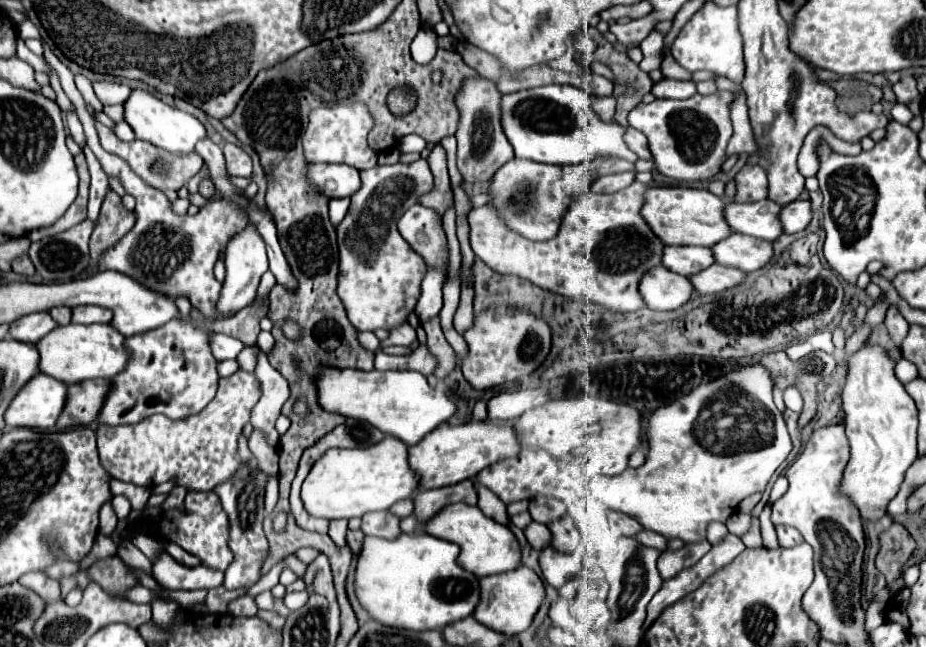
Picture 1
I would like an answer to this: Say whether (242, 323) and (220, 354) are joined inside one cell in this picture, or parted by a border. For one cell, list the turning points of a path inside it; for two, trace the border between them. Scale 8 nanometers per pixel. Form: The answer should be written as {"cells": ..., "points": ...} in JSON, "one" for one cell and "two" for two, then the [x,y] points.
{"cells":"two","points":[[215,332],[223,333],[232,336],[233,338],[237,338],[237,340],[244,342],[244,345],[246,347]]}

